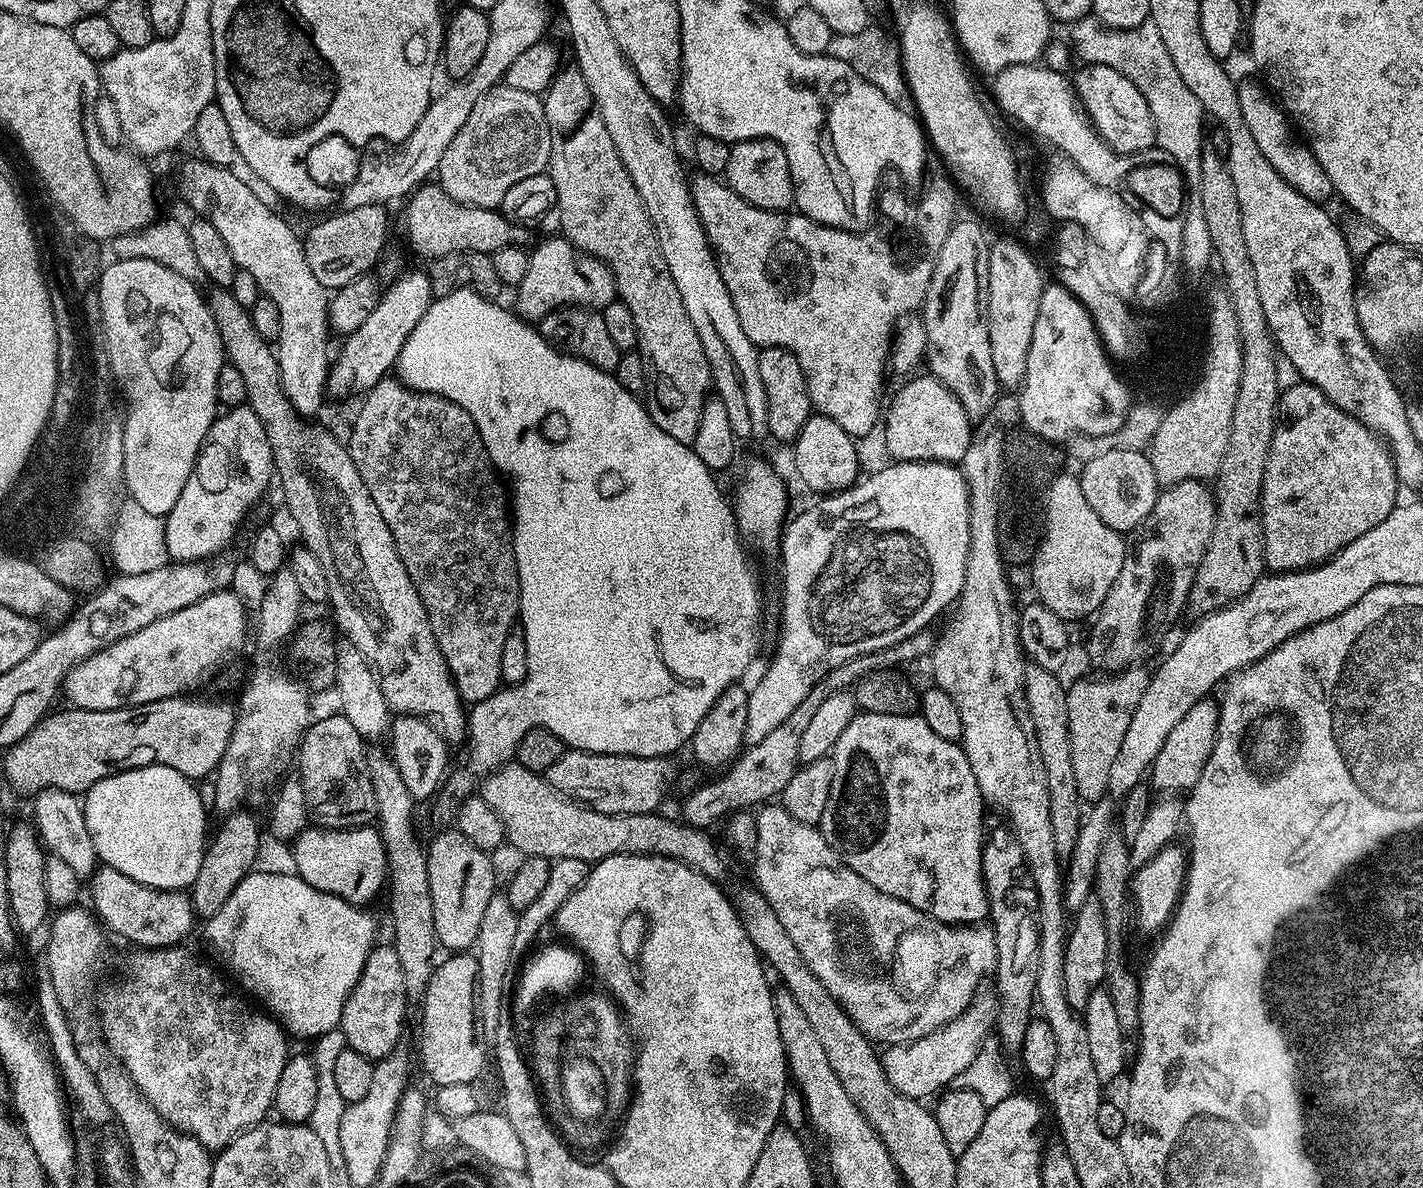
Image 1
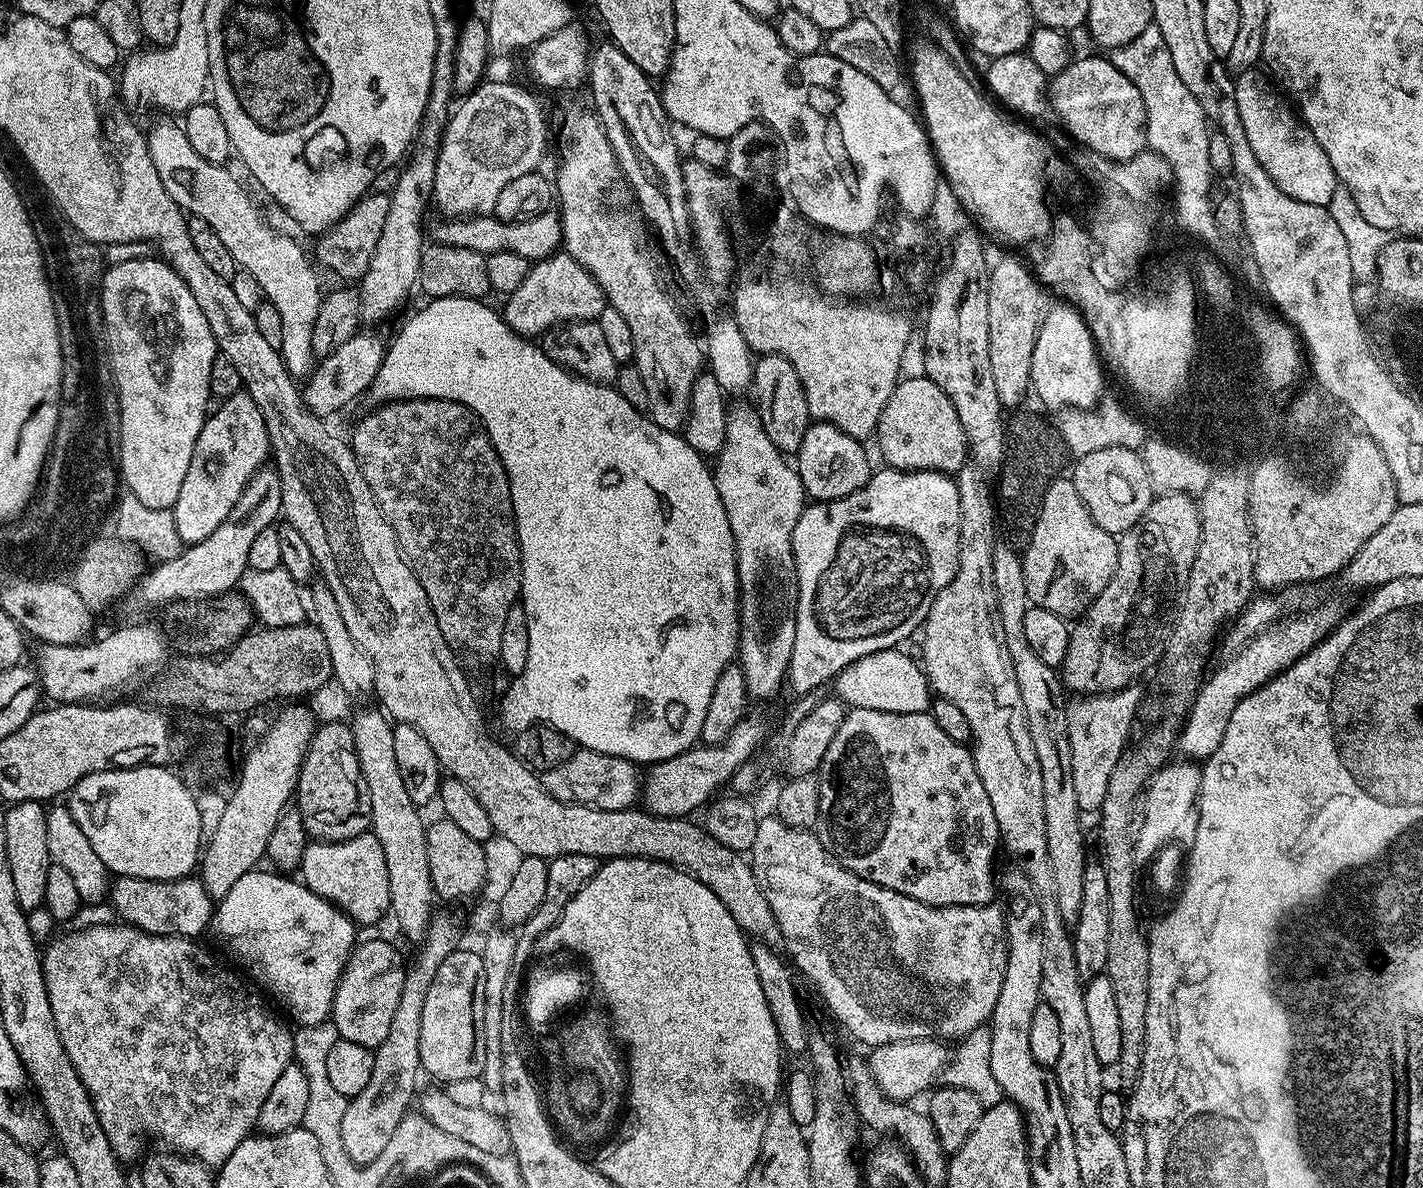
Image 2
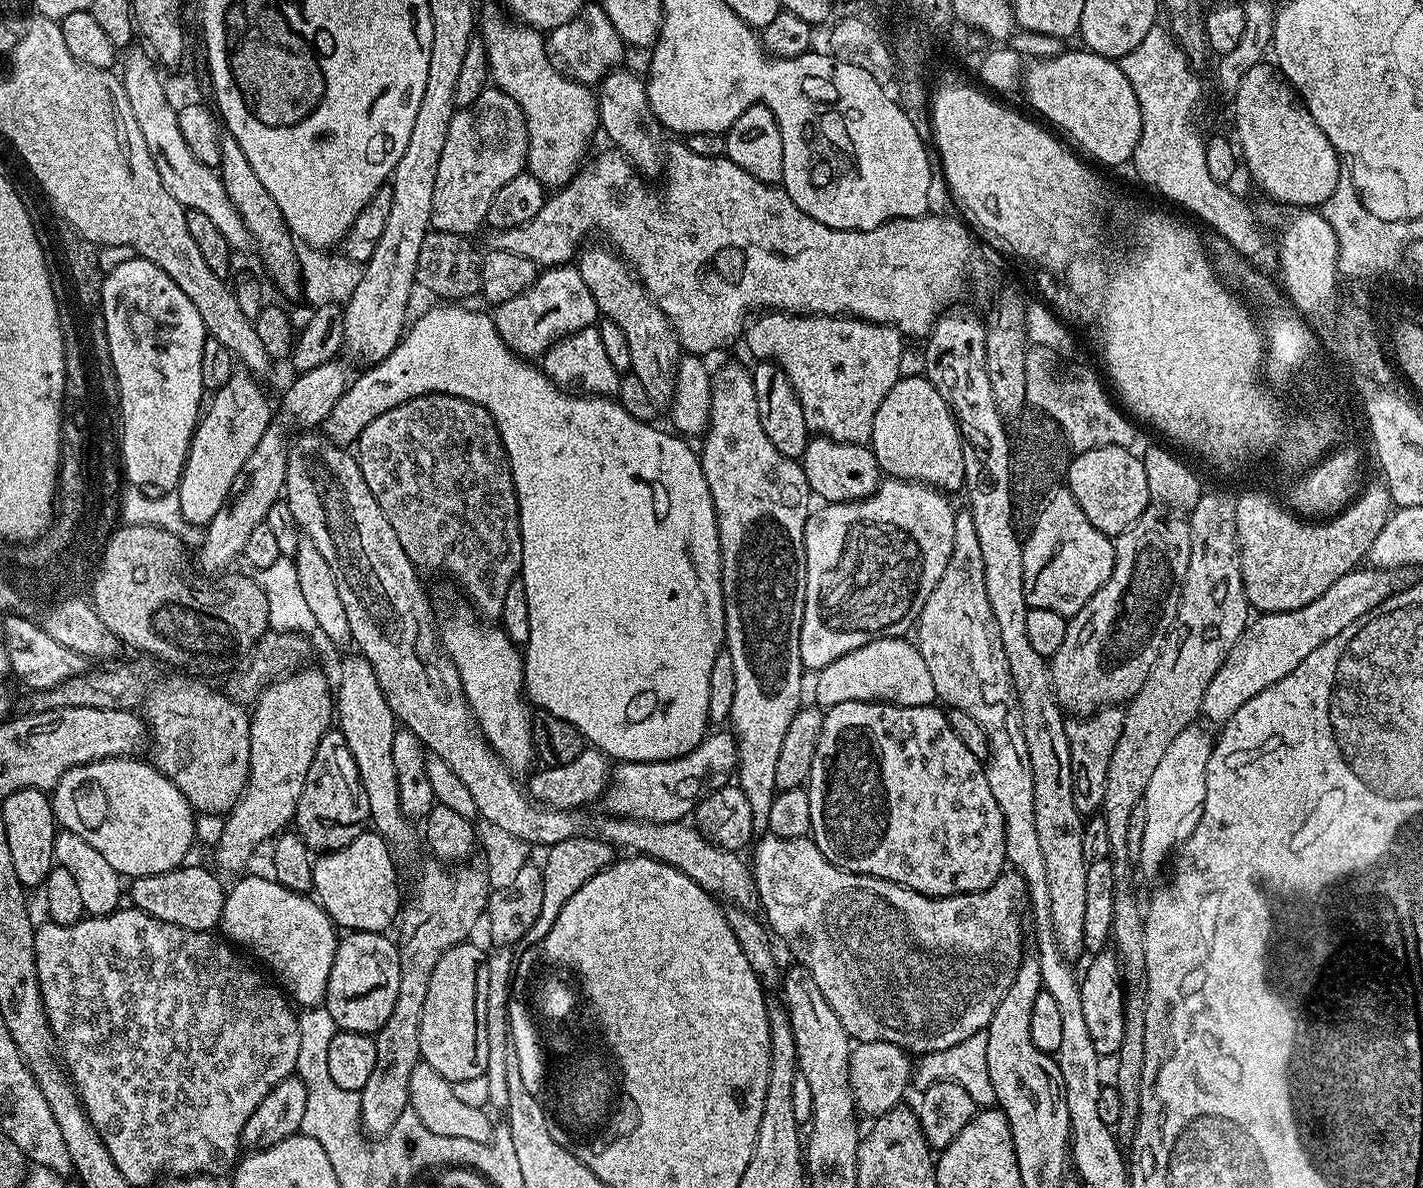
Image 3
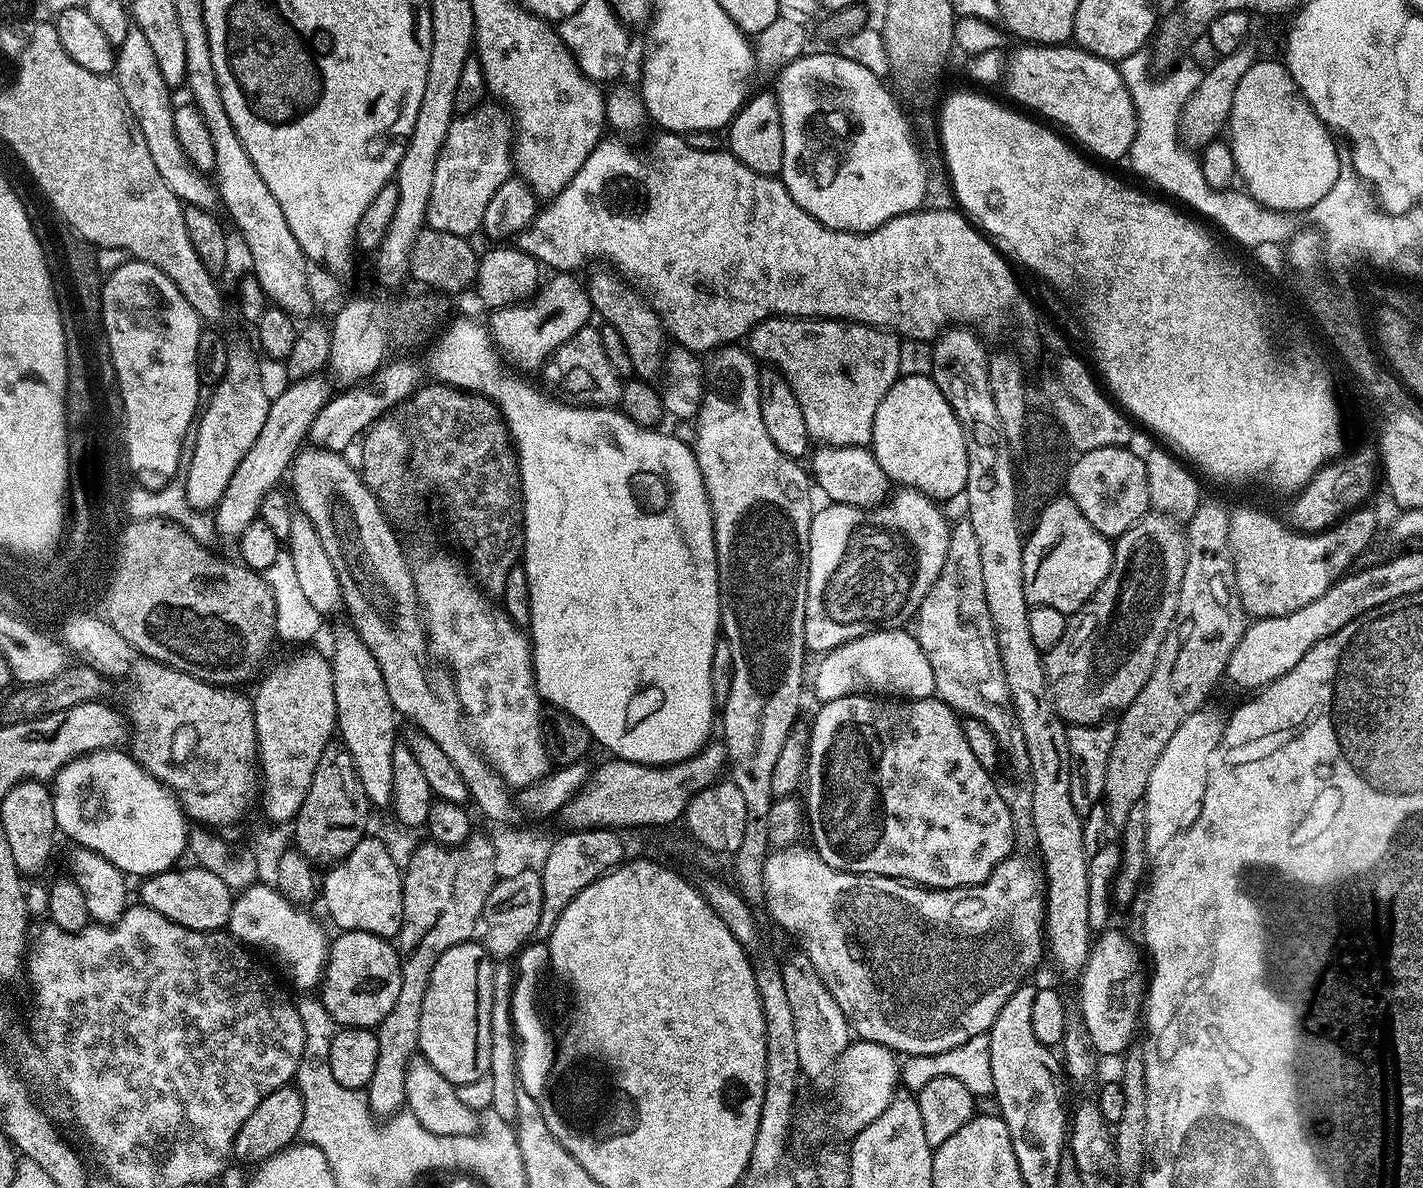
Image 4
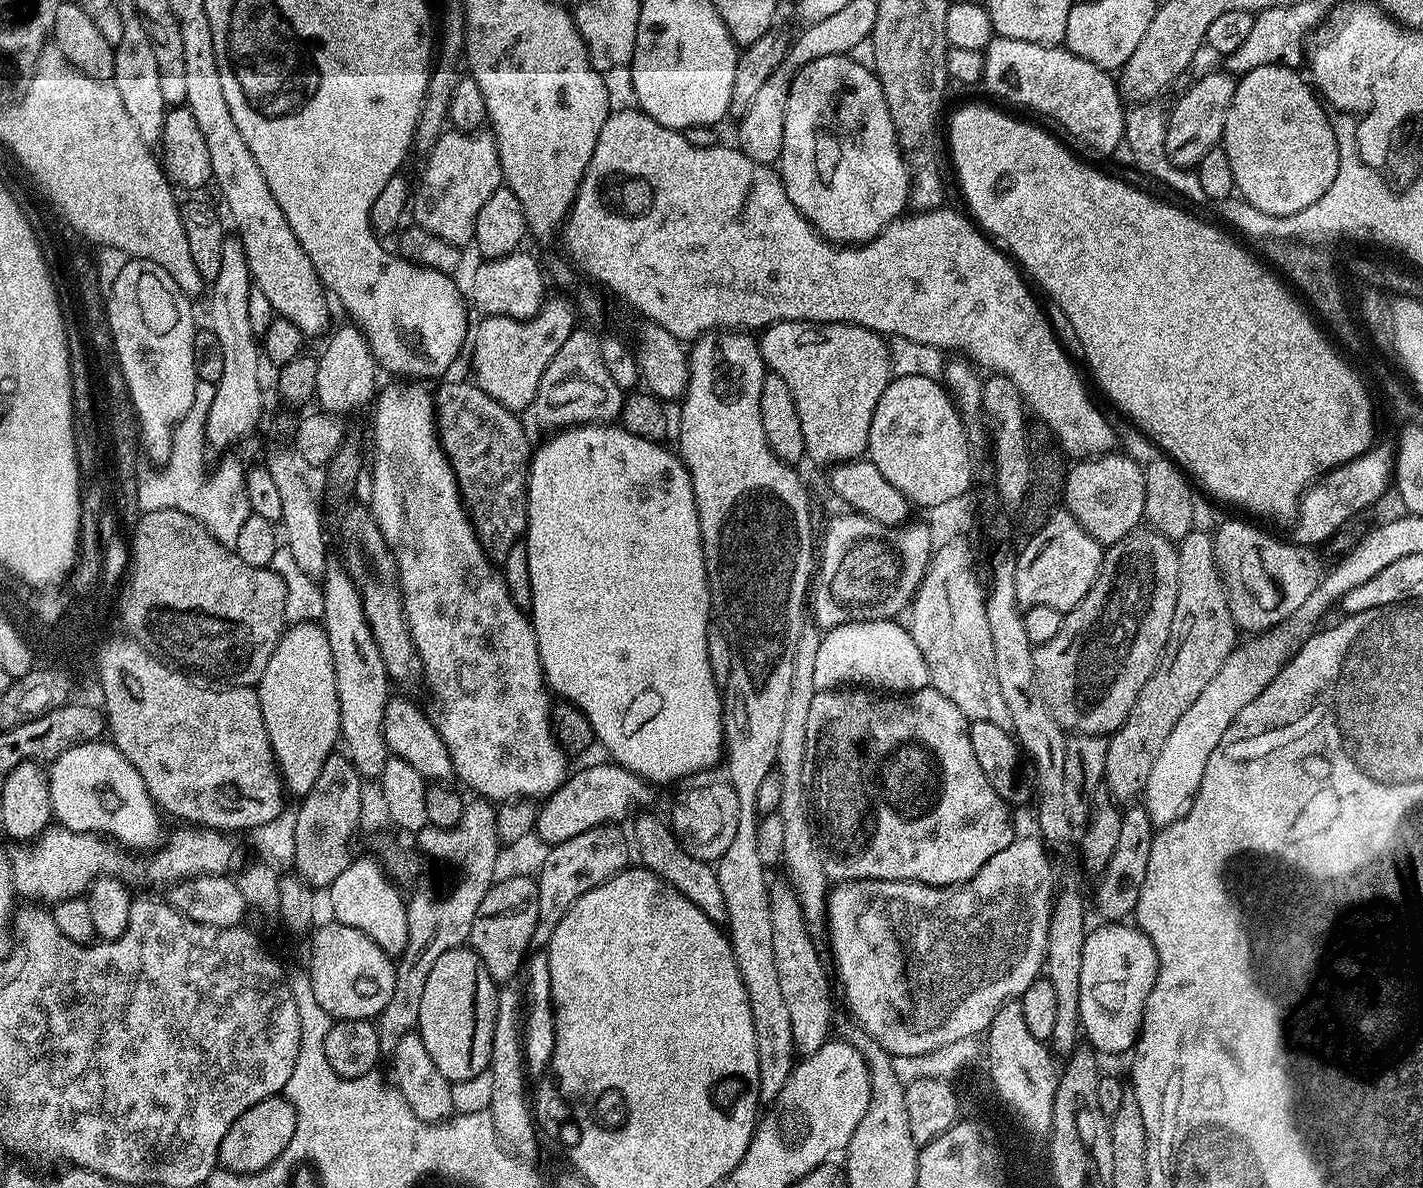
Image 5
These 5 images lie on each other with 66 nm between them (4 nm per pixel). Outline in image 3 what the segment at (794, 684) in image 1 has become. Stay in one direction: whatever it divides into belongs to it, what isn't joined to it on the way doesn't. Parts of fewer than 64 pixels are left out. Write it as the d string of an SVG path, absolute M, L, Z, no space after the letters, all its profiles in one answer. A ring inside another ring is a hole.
M888 478L881 483L875 494L867 496L865 500L852 500L848 504L825 503L811 513L806 522L804 531L804 549L806 550L806 602L802 614L800 627L800 657L805 669L819 670L825 668L830 662L842 658L842 654L850 654L850 650L858 650L872 640L879 640L881 636L903 637L908 631L913 631L914 625L919 621L922 610L926 606L926 598L938 586L938 578L942 578L942 570L946 570L946 562L950 562L950 550L954 546L954 522L956 512L945 493L928 487L927 484L917 484L911 480L898 480ZM720 731L724 732L709 735L694 750L673 760L617 763L603 793L603 811L610 816L659 824L674 824L691 817L699 801L720 787L728 786L736 771L736 737L731 731Z

